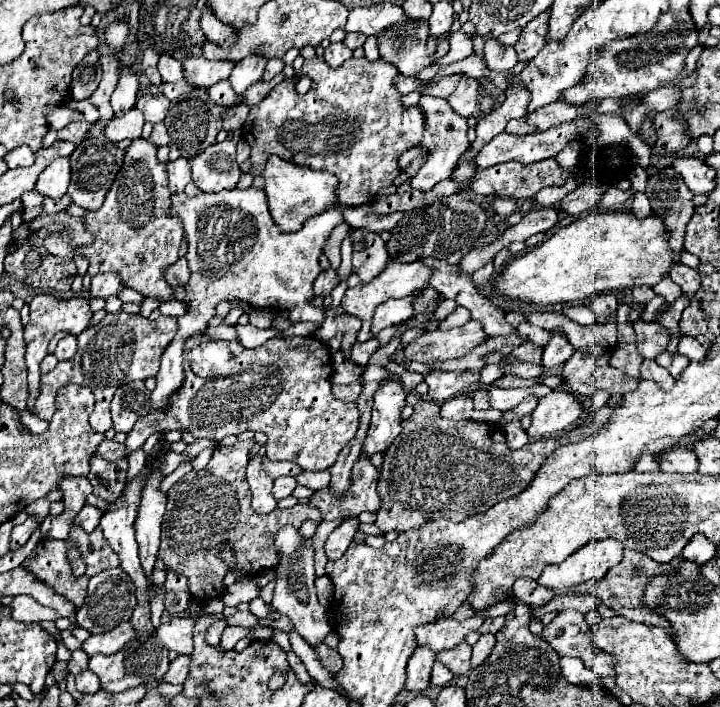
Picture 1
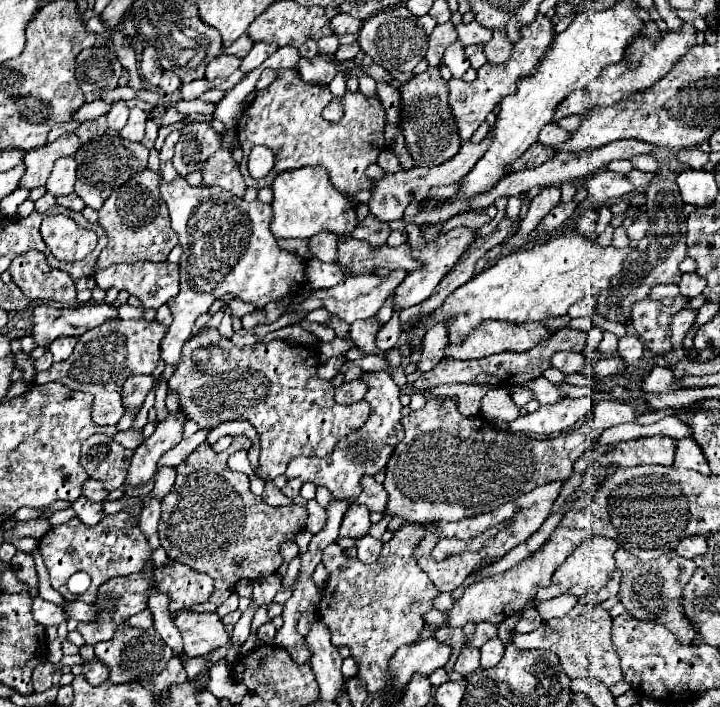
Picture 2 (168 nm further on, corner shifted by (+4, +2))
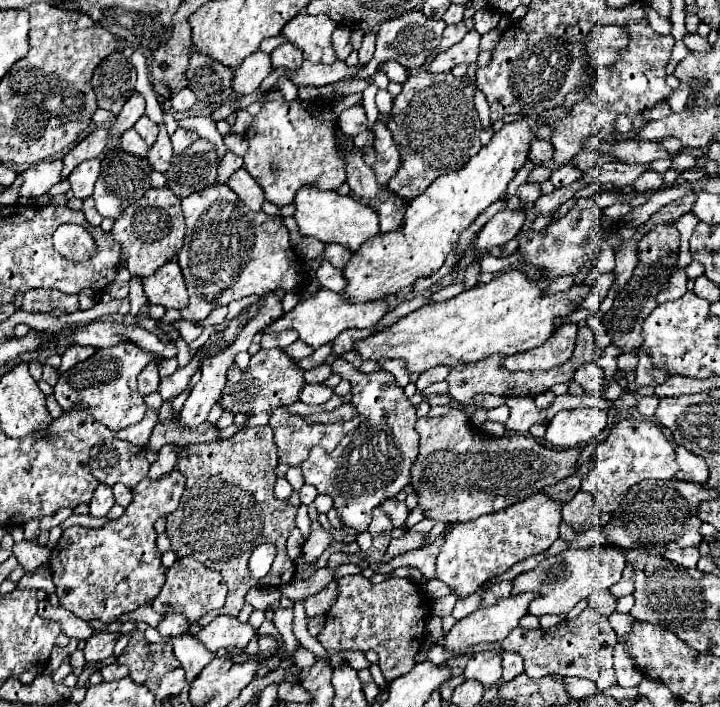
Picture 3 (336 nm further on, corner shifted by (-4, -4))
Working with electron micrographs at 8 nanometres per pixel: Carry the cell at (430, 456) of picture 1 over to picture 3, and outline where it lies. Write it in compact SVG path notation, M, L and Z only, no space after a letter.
M453 407L447 415L431 419L421 417L415 425L421 443L419 443L419 457L417 463L411 469L411 489L419 493L419 505L425 509L425 517L433 521L473 521L487 513L497 513L501 509L507 509L509 505L517 501L525 501L527 497L539 493L547 485L555 485L565 477L571 477L575 473L575 463L579 457L579 449L561 449L553 451L537 443L531 435L505 435L501 439L495 439L491 435L485 435L479 429L473 429L467 423L467 415L463 409Z

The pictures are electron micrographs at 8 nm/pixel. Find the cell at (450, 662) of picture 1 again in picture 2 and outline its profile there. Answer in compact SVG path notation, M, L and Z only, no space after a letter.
M463 647L459 651L459 657L453 665L453 671L461 675L471 675L479 667L479 649L477 647Z

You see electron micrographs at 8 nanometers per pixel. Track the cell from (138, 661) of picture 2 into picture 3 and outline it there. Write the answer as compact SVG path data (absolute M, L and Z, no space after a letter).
M135 631L129 647L123 655L119 655L119 663L125 663L129 667L129 677L135 683L147 685L151 691L157 689L159 679L179 667L179 661L173 653L171 643L145 643L145 637L141 631Z

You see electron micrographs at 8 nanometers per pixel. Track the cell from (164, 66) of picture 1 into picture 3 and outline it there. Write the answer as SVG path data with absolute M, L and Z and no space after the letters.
M183 89L179 91L175 97L171 97L171 107L177 111L177 113L185 113L189 111L193 105L195 105L195 93L191 89Z

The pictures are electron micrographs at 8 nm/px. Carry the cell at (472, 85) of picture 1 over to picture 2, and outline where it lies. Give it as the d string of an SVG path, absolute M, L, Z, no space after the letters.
M459 41L453 43L453 45L445 51L443 63L449 67L449 71L451 71L451 75L453 75L455 79L461 79L461 77L465 75L465 71L469 69L469 61L467 61L467 57L465 57L465 53L463 53L463 45L461 45Z

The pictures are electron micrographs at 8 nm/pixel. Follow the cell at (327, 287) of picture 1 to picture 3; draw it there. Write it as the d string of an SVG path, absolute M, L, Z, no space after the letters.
M323 261L317 269L317 279L321 283L321 287L329 289L329 291L335 291L335 293L341 293L347 285L347 279L343 277L343 271L335 269L329 261Z

